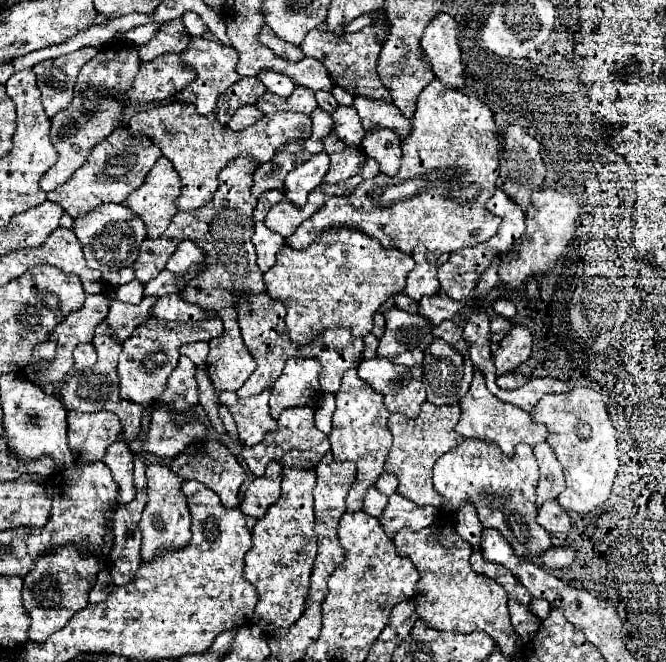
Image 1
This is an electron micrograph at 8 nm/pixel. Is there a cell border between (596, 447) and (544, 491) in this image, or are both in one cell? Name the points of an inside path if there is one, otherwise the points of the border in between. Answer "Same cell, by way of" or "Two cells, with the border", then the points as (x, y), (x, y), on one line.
Two cells, with the border (546, 441), (551, 446), (551, 449), (554, 451), (556, 458), (560, 461), (566, 481), (565, 490), (556, 499)

